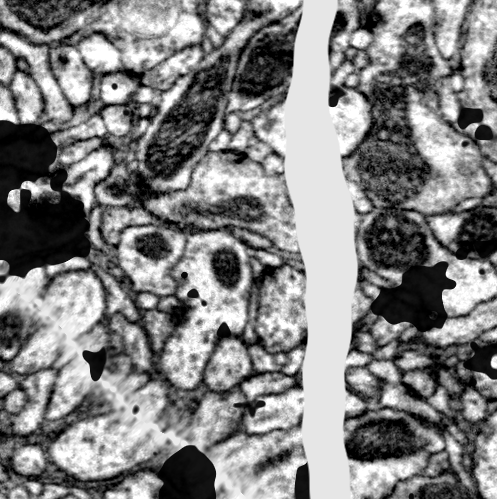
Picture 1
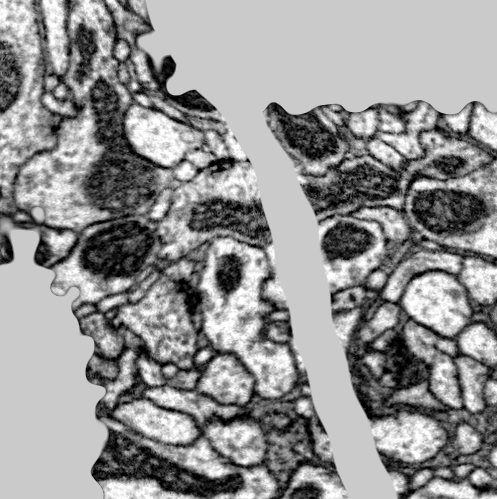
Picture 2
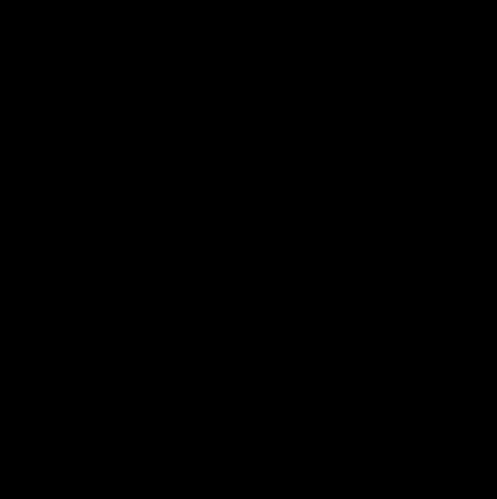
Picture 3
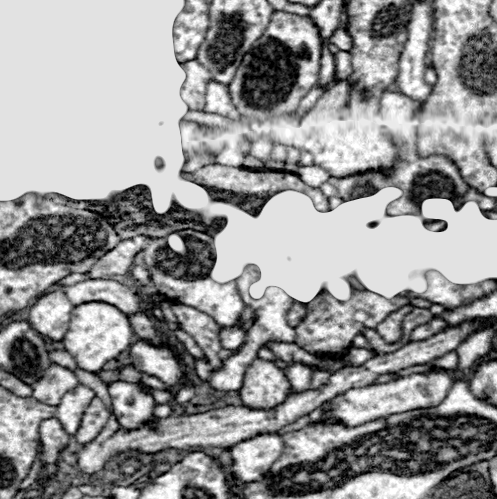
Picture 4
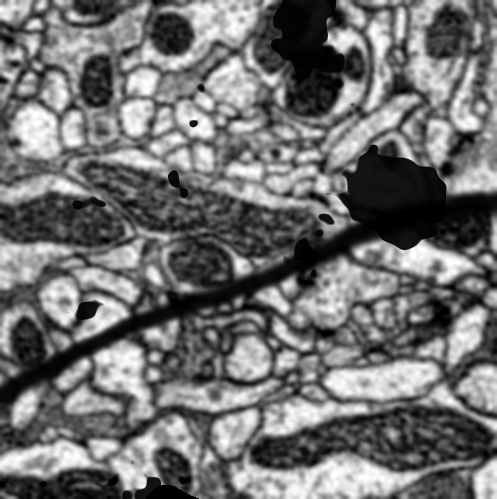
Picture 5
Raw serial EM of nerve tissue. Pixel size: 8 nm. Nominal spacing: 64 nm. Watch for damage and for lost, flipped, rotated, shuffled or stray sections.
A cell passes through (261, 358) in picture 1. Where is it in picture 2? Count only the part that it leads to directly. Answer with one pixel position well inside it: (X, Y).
(186, 380)

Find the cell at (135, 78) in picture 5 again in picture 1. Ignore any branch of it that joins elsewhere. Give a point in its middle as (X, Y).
(97, 53)

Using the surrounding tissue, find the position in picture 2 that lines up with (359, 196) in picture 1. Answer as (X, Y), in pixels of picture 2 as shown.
(158, 203)

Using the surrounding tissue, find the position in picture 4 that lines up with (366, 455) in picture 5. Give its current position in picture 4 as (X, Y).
(389, 469)

